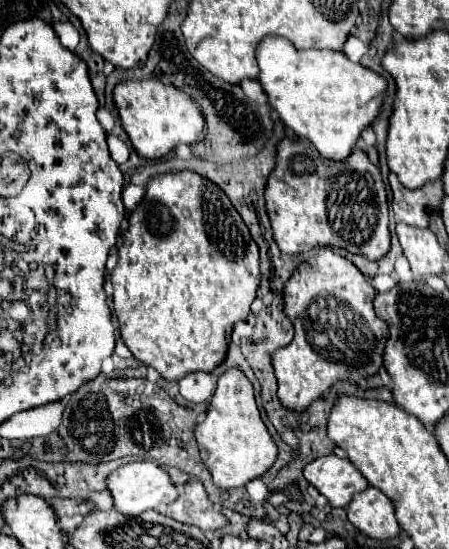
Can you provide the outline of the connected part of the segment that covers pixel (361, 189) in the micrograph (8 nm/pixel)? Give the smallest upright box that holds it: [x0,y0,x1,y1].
[265,137,391,261]

